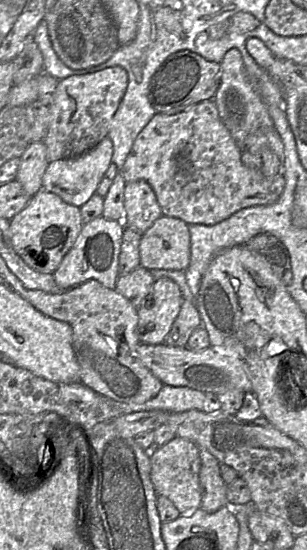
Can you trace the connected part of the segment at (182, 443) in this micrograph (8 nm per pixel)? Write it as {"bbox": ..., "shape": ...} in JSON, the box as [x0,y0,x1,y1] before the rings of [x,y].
{"bbox":[149,437,202,514],"shape":[[[176,437],[149,452],[150,478],[157,495],[170,499],[181,514],[188,514],[200,507],[202,489],[200,484],[201,458],[199,447],[192,441]]]}

